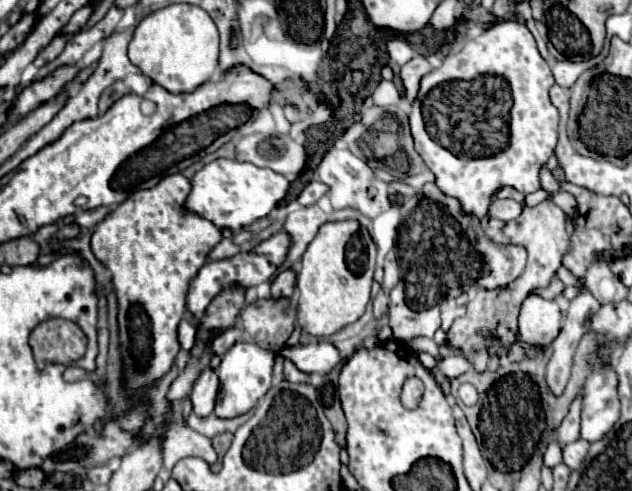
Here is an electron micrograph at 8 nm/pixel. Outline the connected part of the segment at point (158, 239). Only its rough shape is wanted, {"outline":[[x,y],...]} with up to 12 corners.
{"outline":[[171,174],[97,224],[129,390],[165,376],[221,242]]}

